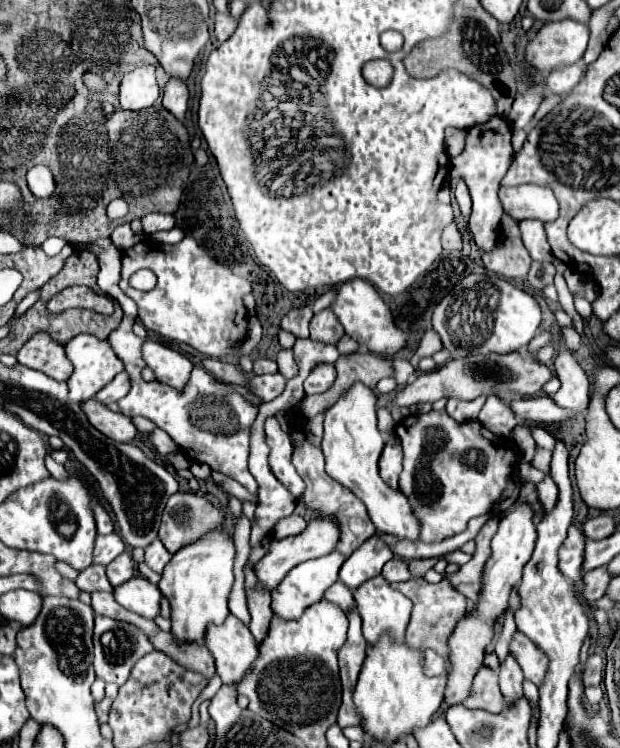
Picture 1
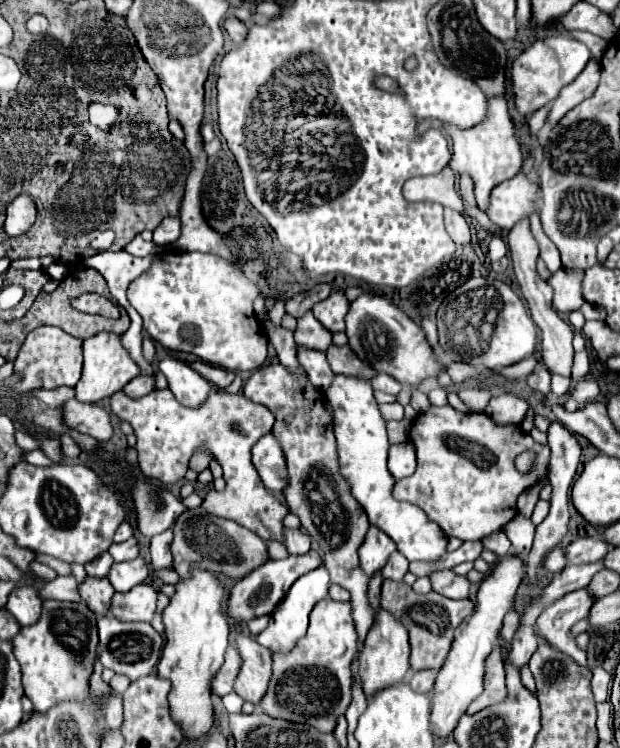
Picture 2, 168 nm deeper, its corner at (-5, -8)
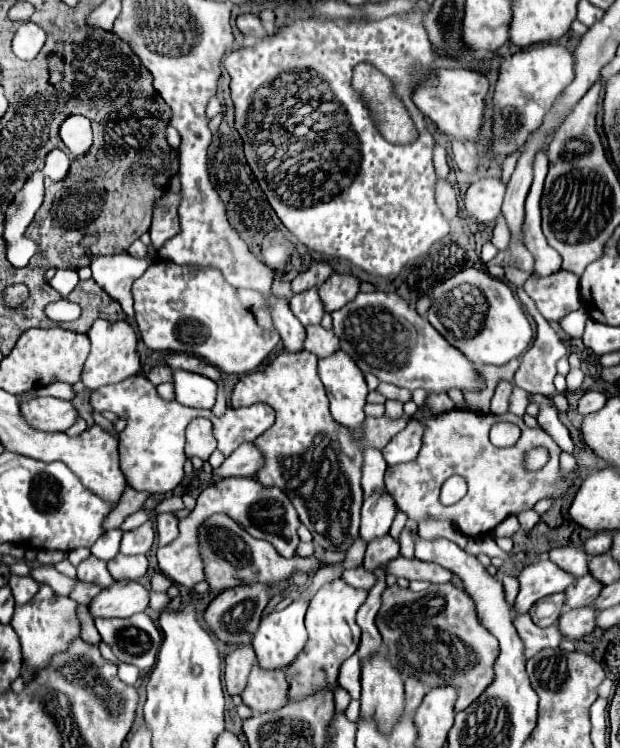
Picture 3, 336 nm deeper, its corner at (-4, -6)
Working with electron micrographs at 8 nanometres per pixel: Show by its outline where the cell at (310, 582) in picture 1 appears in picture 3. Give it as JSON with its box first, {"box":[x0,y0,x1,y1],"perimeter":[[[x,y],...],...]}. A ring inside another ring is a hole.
{"box":[253,600,307,670],"perimeter":[[[297,600],[291,606],[287,606],[285,610],[271,612],[269,616],[265,616],[261,620],[261,626],[253,638],[253,650],[257,654],[257,664],[263,670],[285,670],[287,666],[291,666],[291,662],[303,650],[303,646],[307,642],[307,630],[303,624],[305,610],[307,610],[307,602]]]}

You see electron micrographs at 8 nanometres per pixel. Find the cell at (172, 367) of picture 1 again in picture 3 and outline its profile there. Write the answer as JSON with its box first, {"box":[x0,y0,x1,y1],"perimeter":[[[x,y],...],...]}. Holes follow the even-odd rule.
{"box":[173,370,217,408],"perimeter":[[[175,370],[173,378],[177,402],[193,408],[213,408],[217,398],[217,384],[213,380],[185,370]]]}

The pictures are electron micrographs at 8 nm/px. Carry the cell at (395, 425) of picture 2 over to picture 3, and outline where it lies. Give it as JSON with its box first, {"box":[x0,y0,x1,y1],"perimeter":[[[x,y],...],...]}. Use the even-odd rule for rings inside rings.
{"box":[231,350,409,552],"perimeter":[[[283,350],[265,368],[241,376],[231,394],[231,408],[255,402],[265,402],[277,412],[275,424],[253,442],[263,454],[263,468],[255,478],[263,486],[277,486],[289,496],[299,520],[313,534],[315,544],[327,550],[345,552],[359,536],[363,450],[369,446],[381,450],[393,434],[405,428],[409,416],[403,416],[401,420],[367,416],[361,426],[361,440],[353,438],[351,430],[329,414],[329,400],[317,376],[317,356],[307,350]]]}

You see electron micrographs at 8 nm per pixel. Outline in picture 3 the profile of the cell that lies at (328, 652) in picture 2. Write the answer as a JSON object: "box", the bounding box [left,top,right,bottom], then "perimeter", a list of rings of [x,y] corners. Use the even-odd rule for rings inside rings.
{"box":[285,578,367,702],"perimeter":[[[343,578],[327,582],[311,598],[307,616],[305,616],[309,640],[305,648],[301,650],[301,654],[297,656],[297,662],[293,662],[293,666],[285,670],[289,676],[289,684],[291,684],[289,700],[295,702],[299,698],[313,694],[313,690],[321,690],[325,686],[331,686],[331,690],[337,688],[337,674],[339,674],[341,662],[349,658],[351,654],[355,654],[359,648],[361,628],[355,622],[355,616],[361,604],[365,602],[365,598],[367,598],[367,590],[353,588]]]}

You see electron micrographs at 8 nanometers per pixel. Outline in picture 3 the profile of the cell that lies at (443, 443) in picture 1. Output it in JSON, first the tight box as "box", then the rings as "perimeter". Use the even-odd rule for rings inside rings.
{"box":[385,410,579,536],"perimeter":[[[449,410],[437,414],[425,422],[423,446],[419,456],[411,462],[389,466],[385,472],[385,486],[395,498],[397,508],[405,512],[411,520],[421,522],[423,518],[451,520],[459,526],[465,536],[479,536],[493,530],[509,516],[517,516],[531,510],[539,500],[557,500],[567,496],[575,486],[579,470],[571,470],[563,476],[559,468],[559,446],[553,438],[539,426],[525,426],[521,416],[515,414],[477,414],[471,410]],[[495,422],[513,422],[521,428],[521,438],[509,448],[497,448],[489,442],[489,430]],[[537,446],[549,452],[549,460],[539,470],[525,468],[525,454]],[[459,474],[467,482],[467,494],[453,506],[443,506],[439,502],[439,492],[443,482]]]}

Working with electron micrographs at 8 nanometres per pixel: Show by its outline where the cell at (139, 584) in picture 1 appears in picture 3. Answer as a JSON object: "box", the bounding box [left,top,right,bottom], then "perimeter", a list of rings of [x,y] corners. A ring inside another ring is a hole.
{"box":[89,580,149,618],"perimeter":[[[135,580],[115,582],[89,604],[93,618],[131,618],[149,604],[149,590]]]}

